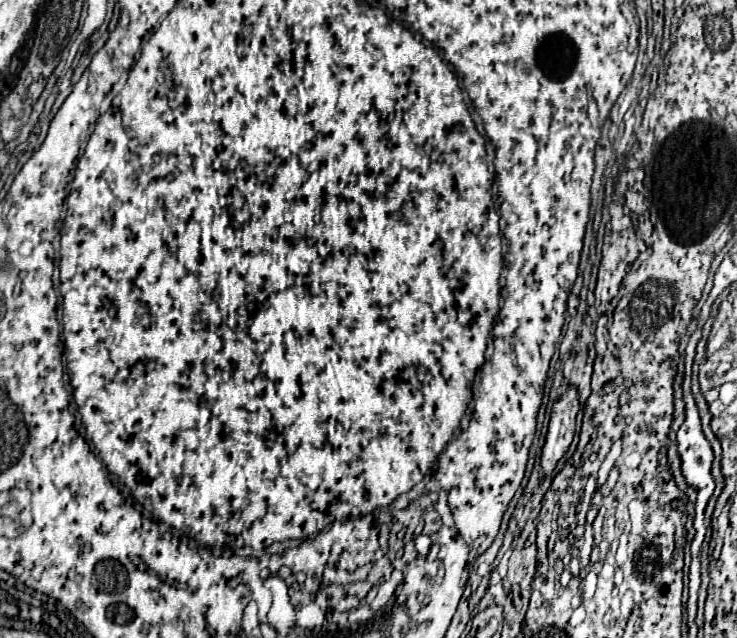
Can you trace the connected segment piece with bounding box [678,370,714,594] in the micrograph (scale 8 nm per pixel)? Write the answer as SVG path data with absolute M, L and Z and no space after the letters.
M690 370L686 372L686 378L684 378L684 402L686 402L686 420L684 424L680 426L678 430L678 454L682 458L682 472L686 476L686 482L694 488L698 488L698 502L696 502L696 520L694 520L694 528L696 528L696 538L692 542L692 564L690 564L690 594L698 594L698 588L700 588L700 546L704 542L704 532L706 532L706 526L704 526L704 510L706 510L706 504L714 492L714 478L712 478L712 462L714 462L714 452L712 452L712 446L708 444L704 432L702 432L702 422L700 422L700 414L698 414L698 408L696 408L696 402L694 402L694 394L690 390Z

